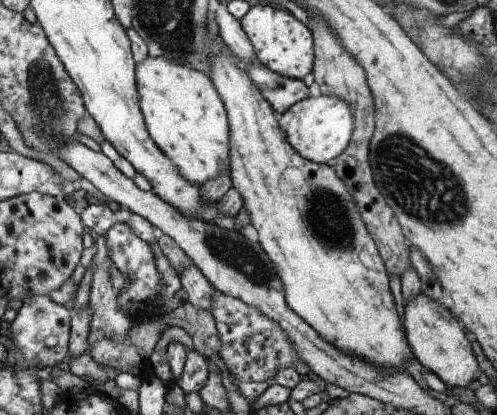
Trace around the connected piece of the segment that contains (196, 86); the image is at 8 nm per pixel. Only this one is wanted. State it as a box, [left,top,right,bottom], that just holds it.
[137,56,229,186]

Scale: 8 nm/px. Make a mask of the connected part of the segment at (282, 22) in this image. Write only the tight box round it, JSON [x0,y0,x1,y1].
[239,4,316,80]

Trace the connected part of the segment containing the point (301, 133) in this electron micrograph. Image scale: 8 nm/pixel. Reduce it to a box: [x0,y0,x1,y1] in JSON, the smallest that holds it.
[279,95,354,164]

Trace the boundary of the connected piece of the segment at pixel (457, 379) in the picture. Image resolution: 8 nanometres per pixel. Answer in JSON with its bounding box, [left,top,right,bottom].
[404,290,480,387]

